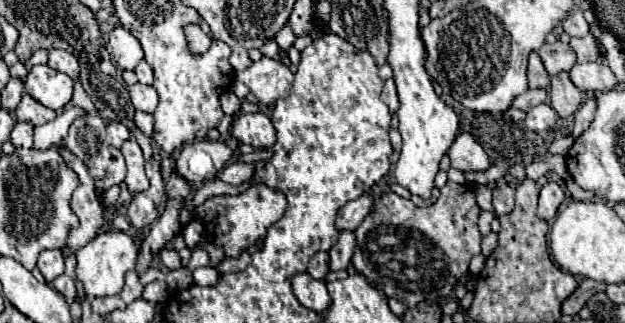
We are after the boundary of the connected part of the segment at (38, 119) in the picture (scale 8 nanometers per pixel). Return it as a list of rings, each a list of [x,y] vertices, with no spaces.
[[[28,93],[22,95],[22,101],[20,105],[16,107],[16,119],[18,121],[26,121],[26,123],[32,123],[34,127],[36,125],[44,125],[48,121],[52,121],[56,117],[56,111],[40,105],[36,99],[32,99]]]

